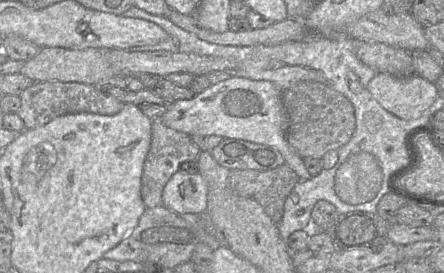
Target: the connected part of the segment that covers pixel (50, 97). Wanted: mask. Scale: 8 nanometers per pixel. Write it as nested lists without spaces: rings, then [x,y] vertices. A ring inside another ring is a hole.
[[[34,82],[20,94],[20,99],[21,106],[16,113],[23,120],[25,129],[35,129],[44,126],[53,119],[67,114],[95,113],[115,115],[124,107],[124,103],[97,89],[95,85],[79,82]]]

